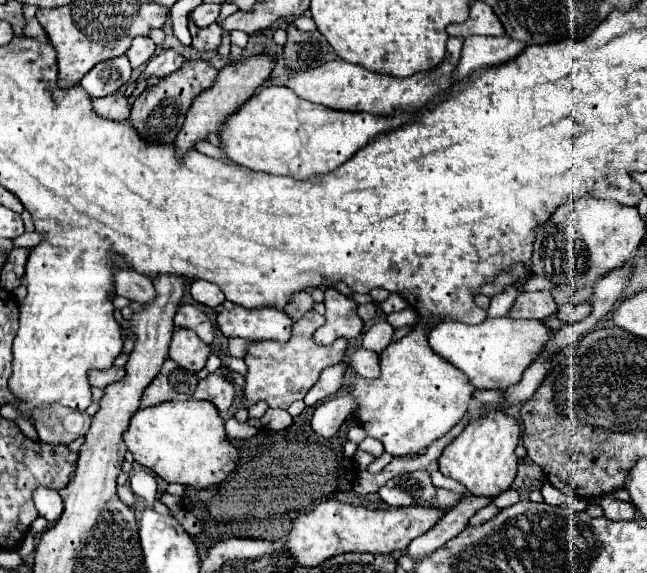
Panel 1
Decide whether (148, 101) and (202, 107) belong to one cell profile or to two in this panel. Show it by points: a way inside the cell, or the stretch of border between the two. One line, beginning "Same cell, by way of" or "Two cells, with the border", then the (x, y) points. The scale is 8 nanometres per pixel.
Two cells, with the border (174, 144), (193, 100), (196, 100), (201, 92), (209, 90), (209, 88), (216, 84), (218, 71)

